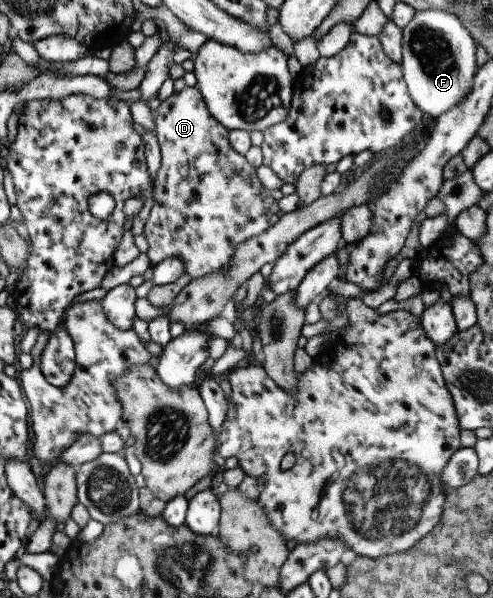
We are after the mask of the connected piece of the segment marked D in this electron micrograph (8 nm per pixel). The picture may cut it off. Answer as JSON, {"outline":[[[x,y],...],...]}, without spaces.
{"outline":[[[196,86],[174,90],[170,97],[161,101],[154,122],[162,159],[153,181],[153,206],[142,233],[150,245],[146,255],[152,265],[164,259],[180,259],[184,263],[184,274],[190,280],[222,272],[229,267],[240,243],[276,226],[285,213],[278,206],[278,199],[262,186],[256,168],[244,155],[232,149],[228,129],[210,115]]]}

